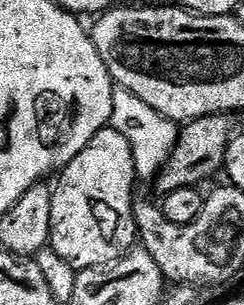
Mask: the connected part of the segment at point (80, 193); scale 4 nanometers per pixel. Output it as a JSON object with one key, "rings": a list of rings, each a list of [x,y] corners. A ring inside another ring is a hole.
{"rings":[[[110,127],[97,131],[93,139],[58,174],[57,182],[52,192],[52,225],[49,247],[61,255],[76,271],[108,265],[125,254],[131,252],[137,245],[135,231],[135,160],[133,147],[129,147],[129,139],[121,135],[121,131]]]}

